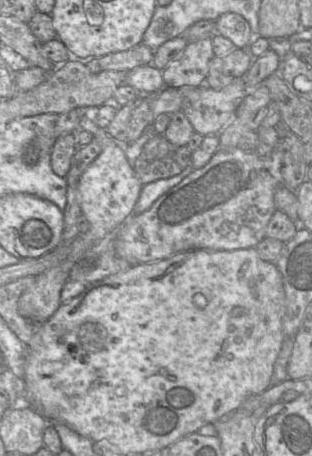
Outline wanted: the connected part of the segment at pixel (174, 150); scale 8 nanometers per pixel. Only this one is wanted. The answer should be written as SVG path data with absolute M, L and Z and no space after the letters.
M155 134L143 147L134 164L142 185L180 174L191 162L188 146L170 143L163 135Z

